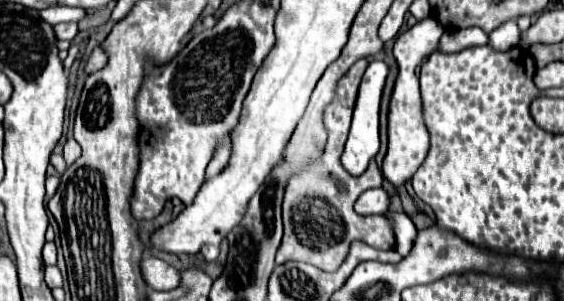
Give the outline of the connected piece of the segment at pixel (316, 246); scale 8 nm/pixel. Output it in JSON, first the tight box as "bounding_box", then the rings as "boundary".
{"bounding_box":[276,58,394,272],"boundary":[[[362,58],[350,66],[350,70],[338,80],[334,100],[324,110],[324,126],[328,132],[328,142],[324,148],[322,158],[312,164],[302,174],[294,174],[290,182],[286,182],[284,202],[282,202],[282,218],[284,218],[284,238],[276,254],[276,264],[284,264],[290,260],[312,264],[320,270],[334,272],[344,262],[348,254],[348,246],[352,240],[362,240],[372,248],[378,250],[392,250],[394,248],[394,234],[386,218],[382,216],[360,216],[354,212],[356,198],[366,192],[368,188],[378,188],[382,184],[382,172],[375,161],[370,164],[358,178],[350,176],[342,164],[340,154],[344,150],[344,142],[348,138],[352,108],[358,96],[358,86],[364,76],[368,60]]]}

